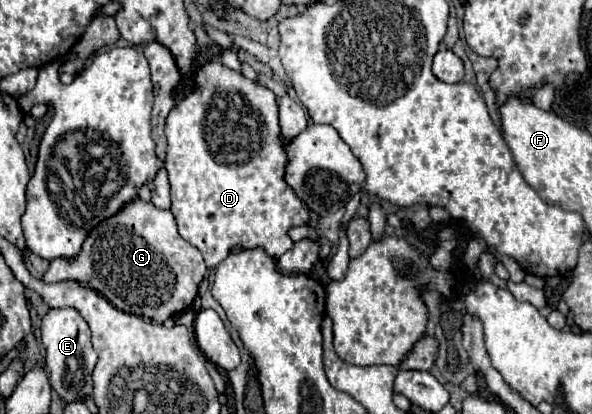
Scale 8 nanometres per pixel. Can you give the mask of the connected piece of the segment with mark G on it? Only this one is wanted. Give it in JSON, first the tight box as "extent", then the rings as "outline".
{"extent":[43,196,205,322],"outline":[[[137,196],[123,204],[117,214],[101,220],[87,234],[77,256],[51,260],[43,282],[77,280],[103,294],[123,312],[165,322],[193,304],[205,272],[201,252],[181,238],[171,210],[159,210]]]}

